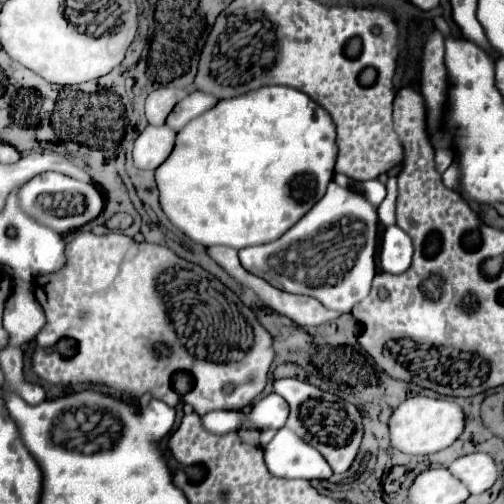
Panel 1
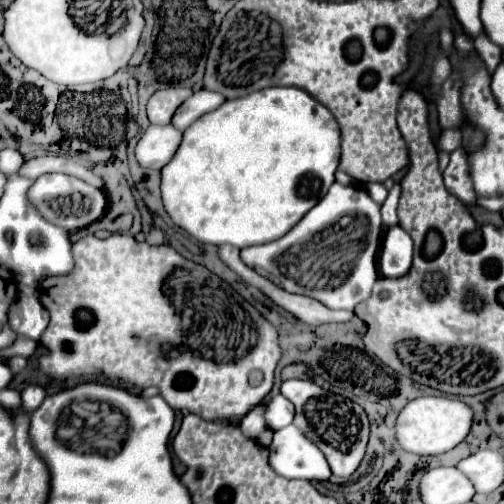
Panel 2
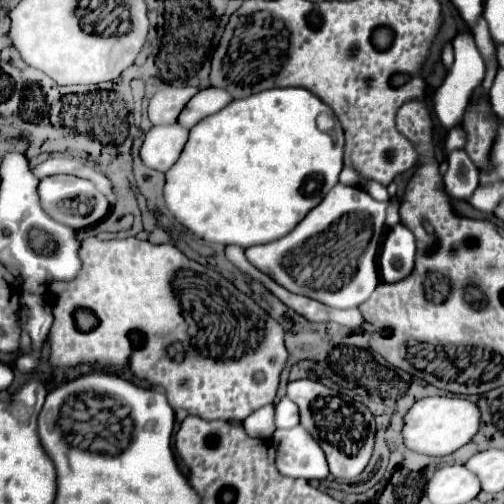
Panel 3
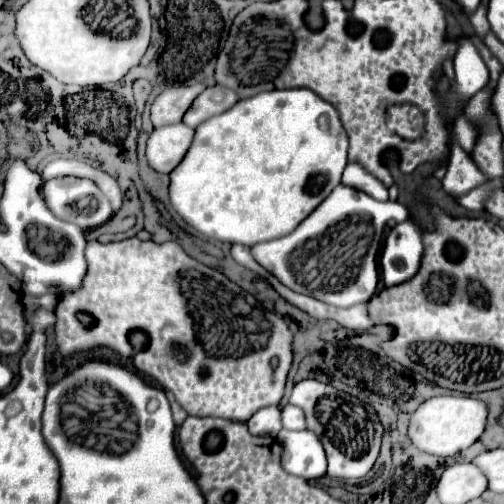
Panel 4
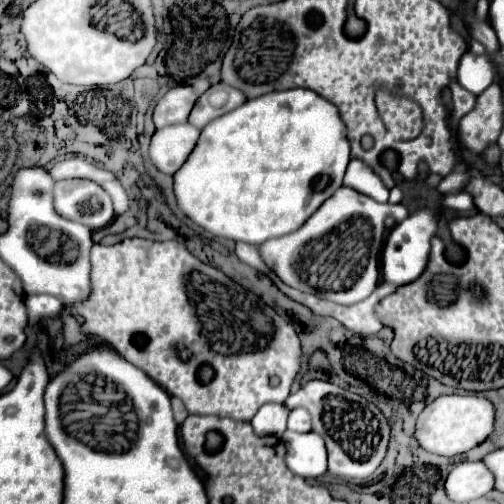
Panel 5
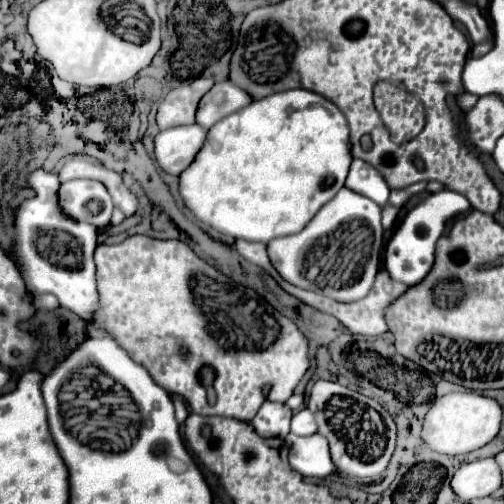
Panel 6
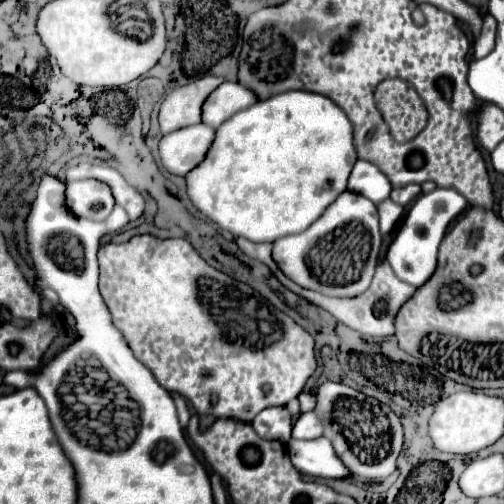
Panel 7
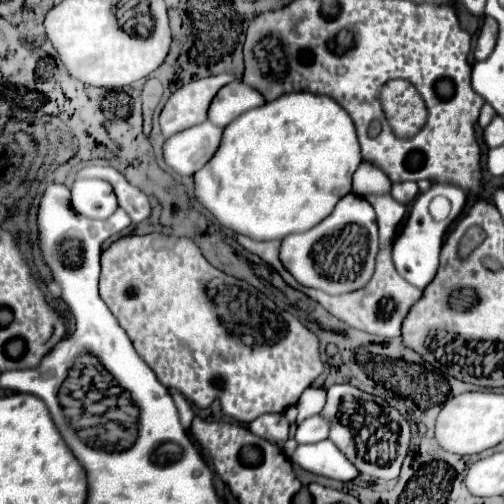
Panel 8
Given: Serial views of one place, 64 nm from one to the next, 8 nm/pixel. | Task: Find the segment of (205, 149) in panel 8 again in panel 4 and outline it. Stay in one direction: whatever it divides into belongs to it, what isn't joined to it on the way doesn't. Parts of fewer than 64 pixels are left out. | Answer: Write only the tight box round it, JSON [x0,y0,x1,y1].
[146,122,196,174]

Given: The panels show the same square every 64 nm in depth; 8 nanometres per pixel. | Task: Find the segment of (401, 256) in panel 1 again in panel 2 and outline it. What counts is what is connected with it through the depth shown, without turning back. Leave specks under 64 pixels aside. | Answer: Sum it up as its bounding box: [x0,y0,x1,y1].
[378,226,412,278]

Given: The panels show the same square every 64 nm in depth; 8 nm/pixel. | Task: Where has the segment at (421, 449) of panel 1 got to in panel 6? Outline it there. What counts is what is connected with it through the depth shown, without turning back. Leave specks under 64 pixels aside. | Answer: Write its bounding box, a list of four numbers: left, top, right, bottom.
[422,392,502,454]

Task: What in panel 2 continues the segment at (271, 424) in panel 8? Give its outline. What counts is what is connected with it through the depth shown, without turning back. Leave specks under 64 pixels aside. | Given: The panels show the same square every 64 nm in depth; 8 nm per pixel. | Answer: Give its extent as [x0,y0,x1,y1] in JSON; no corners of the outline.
[240,406,268,438]

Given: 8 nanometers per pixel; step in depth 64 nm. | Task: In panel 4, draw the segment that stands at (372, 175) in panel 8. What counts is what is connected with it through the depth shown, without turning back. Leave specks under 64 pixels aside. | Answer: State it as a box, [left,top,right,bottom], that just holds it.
[342,162,388,200]

